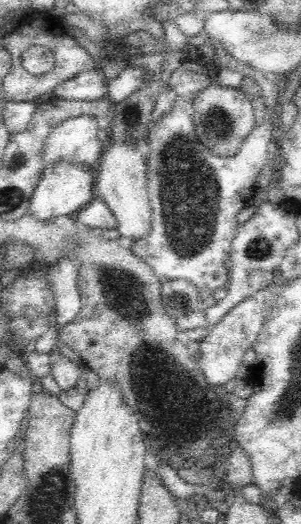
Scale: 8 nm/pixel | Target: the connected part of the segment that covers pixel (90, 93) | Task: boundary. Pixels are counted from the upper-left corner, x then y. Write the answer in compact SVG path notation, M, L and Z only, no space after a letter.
M97 69L84 70L53 89L54 97L95 102L106 98L107 79Z

